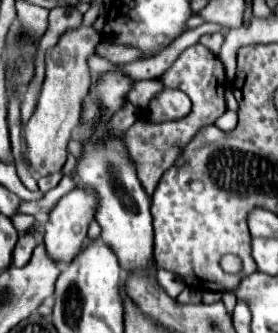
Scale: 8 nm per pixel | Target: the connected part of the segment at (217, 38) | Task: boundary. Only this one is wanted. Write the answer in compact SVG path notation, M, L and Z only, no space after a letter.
M221 32L205 34L199 39L199 43L203 44L214 54L218 54L218 48L221 48L224 41L224 35Z

